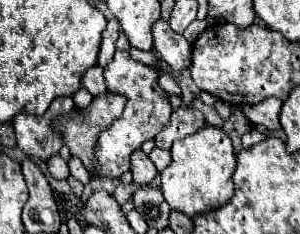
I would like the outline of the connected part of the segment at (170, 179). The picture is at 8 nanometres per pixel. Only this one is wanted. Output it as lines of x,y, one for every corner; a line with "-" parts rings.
213,126
201,128
197,134
177,140
171,148
173,162
161,172
161,190
169,206
177,212
195,218
223,206
235,192
233,172
235,172
235,154
231,138

